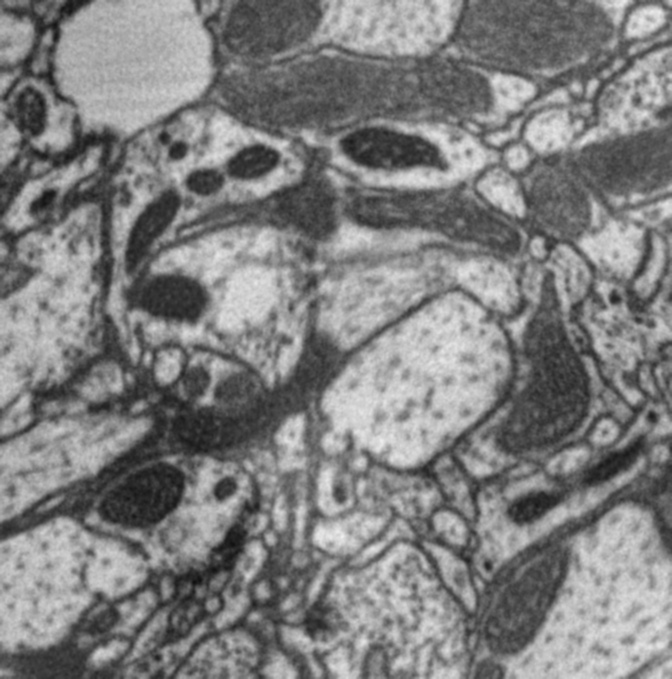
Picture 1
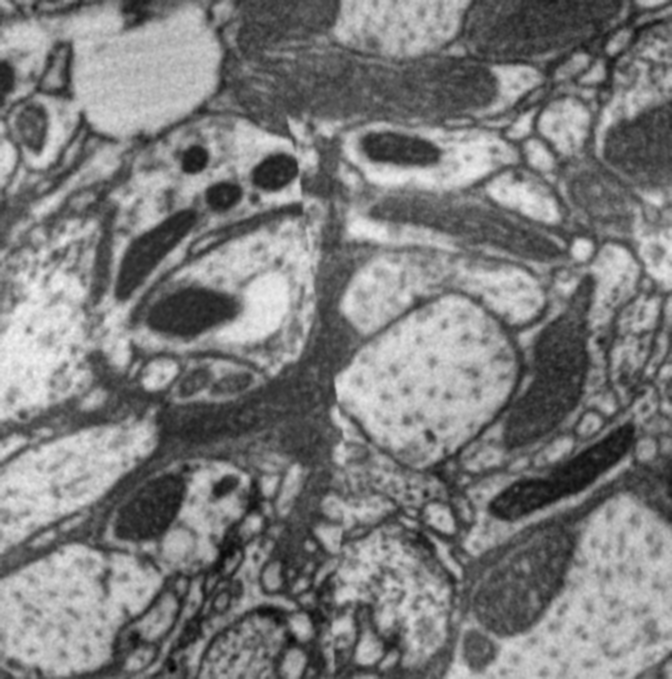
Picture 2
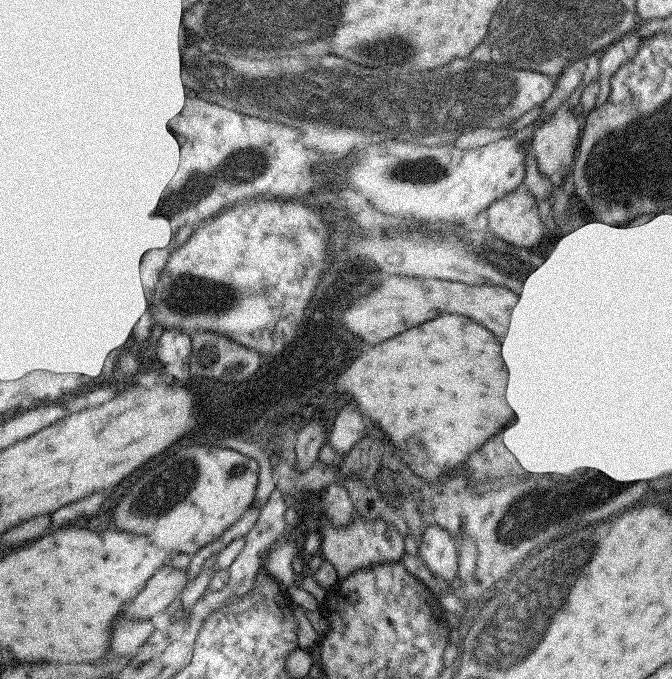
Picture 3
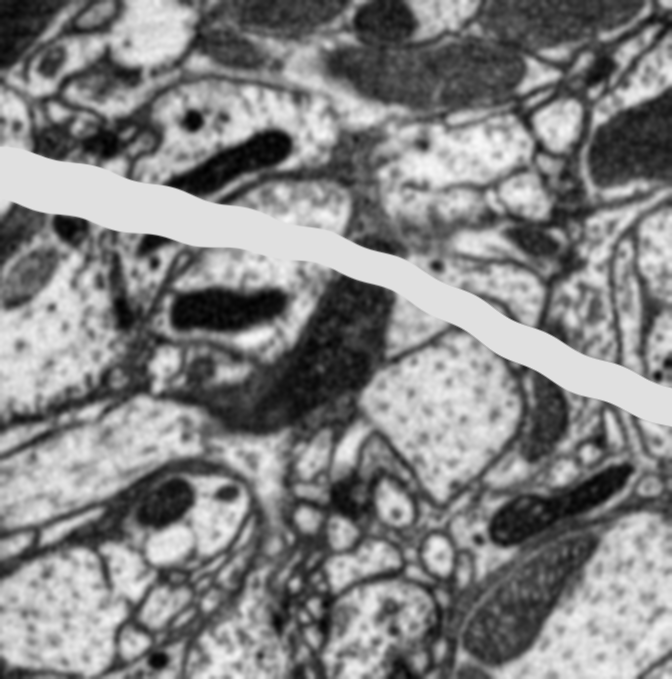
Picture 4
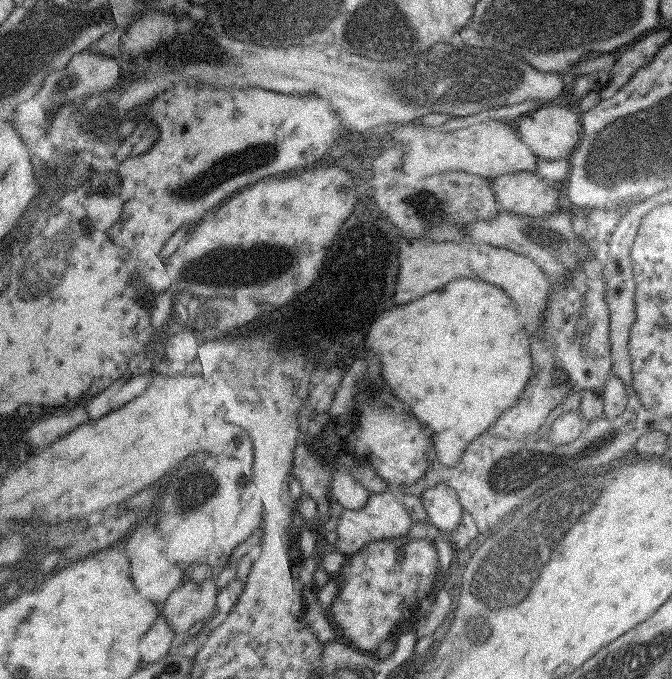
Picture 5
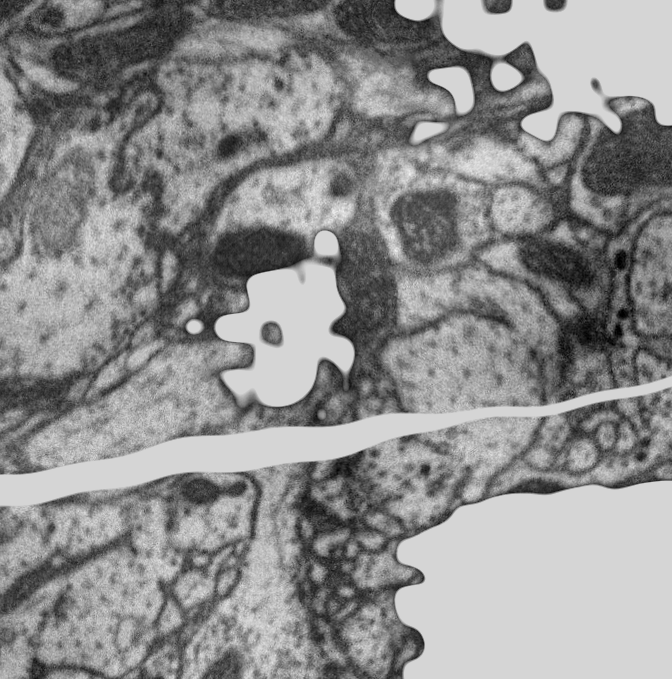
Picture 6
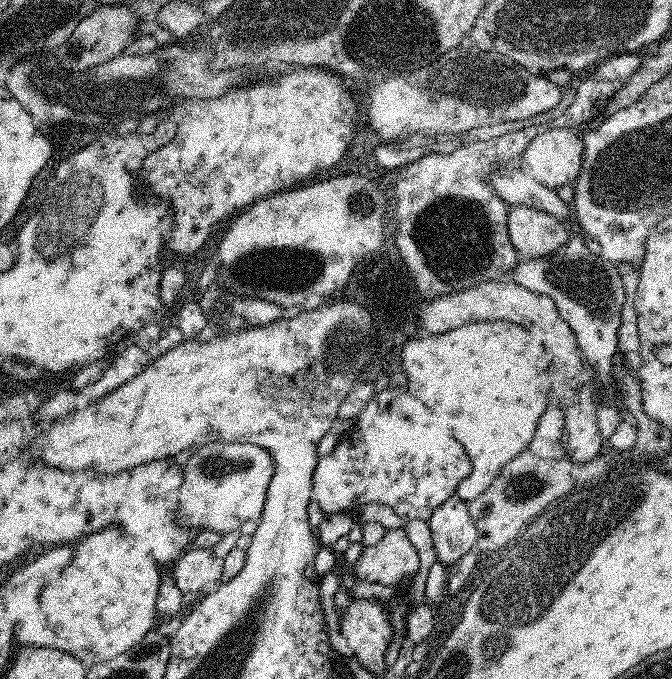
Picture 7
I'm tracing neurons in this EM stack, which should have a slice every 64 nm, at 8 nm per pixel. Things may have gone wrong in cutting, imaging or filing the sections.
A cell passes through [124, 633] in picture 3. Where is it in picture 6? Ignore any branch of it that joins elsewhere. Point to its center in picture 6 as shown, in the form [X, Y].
[173, 618]

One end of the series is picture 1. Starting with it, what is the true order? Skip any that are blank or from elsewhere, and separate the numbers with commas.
1, 2, 3, 4, 5, 6, 7

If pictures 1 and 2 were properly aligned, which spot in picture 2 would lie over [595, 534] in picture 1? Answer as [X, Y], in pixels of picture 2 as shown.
[586, 533]

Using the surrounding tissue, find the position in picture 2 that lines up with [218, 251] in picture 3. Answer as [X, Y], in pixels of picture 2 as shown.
[241, 261]

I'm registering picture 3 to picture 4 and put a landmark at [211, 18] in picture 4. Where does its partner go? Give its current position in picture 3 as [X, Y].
[183, 37]

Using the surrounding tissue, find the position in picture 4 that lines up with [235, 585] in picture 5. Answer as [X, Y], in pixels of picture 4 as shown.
[221, 584]

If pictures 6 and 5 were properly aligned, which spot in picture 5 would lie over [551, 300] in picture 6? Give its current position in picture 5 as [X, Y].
[557, 276]

